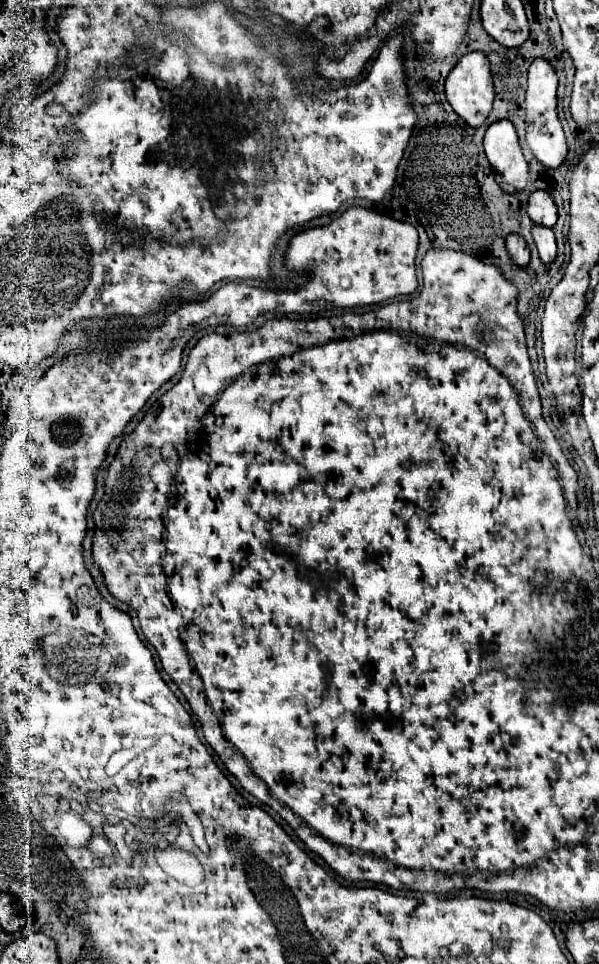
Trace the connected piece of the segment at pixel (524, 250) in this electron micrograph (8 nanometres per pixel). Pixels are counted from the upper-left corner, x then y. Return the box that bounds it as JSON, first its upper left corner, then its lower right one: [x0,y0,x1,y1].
[506,234,530,266]

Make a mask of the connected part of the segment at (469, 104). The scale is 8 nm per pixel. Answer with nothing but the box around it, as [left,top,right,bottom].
[446,52,494,128]

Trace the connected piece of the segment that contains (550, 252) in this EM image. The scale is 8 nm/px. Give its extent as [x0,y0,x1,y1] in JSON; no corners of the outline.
[532,226,556,264]

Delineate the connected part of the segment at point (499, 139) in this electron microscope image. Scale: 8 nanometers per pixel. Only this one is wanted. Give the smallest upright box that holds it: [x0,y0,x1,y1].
[484,120,528,192]

